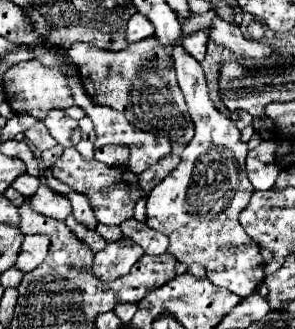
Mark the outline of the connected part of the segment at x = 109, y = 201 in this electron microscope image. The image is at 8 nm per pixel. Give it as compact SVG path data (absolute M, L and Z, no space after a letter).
M76 147L64 149L60 159L52 169L54 177L66 183L72 191L78 191L90 199L90 207L94 209L96 219L102 225L120 225L126 219L134 217L134 205L146 197L144 189L140 187L140 175L132 173L128 167L108 167L96 159L86 161Z

